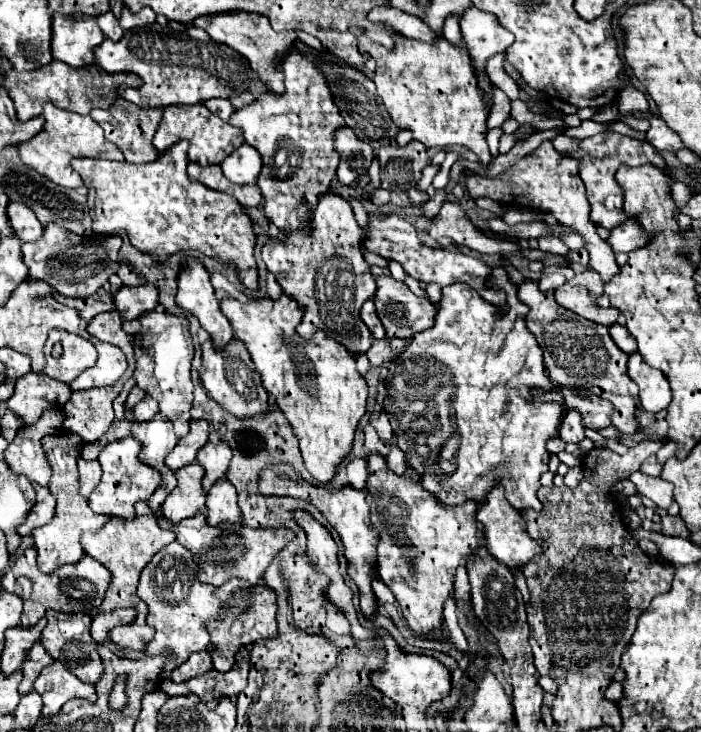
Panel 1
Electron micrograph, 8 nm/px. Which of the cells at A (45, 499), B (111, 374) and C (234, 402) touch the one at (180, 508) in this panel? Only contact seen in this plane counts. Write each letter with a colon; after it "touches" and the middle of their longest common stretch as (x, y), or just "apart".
A: apart
B: apart
C: apart

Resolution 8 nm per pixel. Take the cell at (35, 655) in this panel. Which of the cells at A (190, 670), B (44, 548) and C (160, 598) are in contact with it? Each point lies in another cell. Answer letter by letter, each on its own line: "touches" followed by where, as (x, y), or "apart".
A: apart
B: apart
C: apart

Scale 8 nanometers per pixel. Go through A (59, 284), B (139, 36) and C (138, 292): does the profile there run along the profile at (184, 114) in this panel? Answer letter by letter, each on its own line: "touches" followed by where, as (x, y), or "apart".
A: apart
B: touches (184, 104)
C: apart

